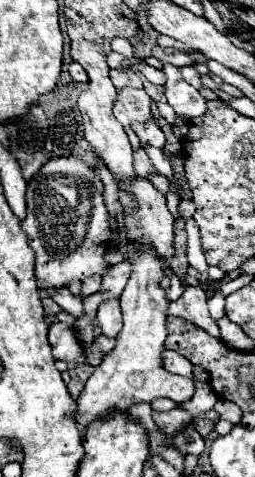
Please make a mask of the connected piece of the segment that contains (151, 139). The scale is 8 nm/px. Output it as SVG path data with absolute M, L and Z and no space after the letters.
M152 115L152 117L148 117L148 121L146 121L144 125L140 125L140 123L132 125L132 129L134 129L134 131L136 131L136 135L140 137L140 141L142 141L142 143L146 143L146 145L152 145L152 147L162 149L162 147L164 147L164 143L166 143L166 137L164 137L164 133L162 133L160 125L156 123L154 115Z

